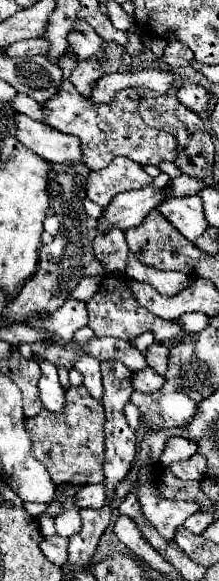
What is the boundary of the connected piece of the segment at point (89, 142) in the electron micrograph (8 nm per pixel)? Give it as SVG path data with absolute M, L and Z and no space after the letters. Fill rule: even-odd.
M69 81L63 83L61 93L53 95L43 103L45 123L61 133L75 135L81 141L83 161L91 171L103 169L113 161L113 157L129 157L139 165L159 165L161 161L173 161L177 147L169 133L161 133L157 129L149 129L137 111L137 91L133 87L121 89L115 93L111 103L93 103L81 97Z

